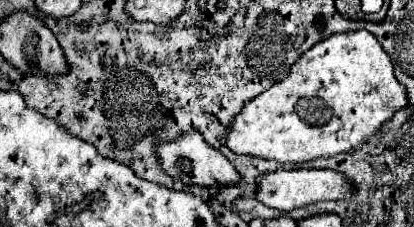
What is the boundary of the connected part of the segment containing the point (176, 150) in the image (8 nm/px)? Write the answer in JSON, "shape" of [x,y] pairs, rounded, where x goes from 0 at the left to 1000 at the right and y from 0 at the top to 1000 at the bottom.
{"shape":[[[452,586],[428,604],[423,621],[403,621],[379,648],[379,683],[389,736],[418,789],[437,789],[447,815],[481,815],[481,824],[514,824],[514,815],[572,815],[582,797],[568,736],[543,700],[539,674],[505,648],[500,621],[481,586]]]}

